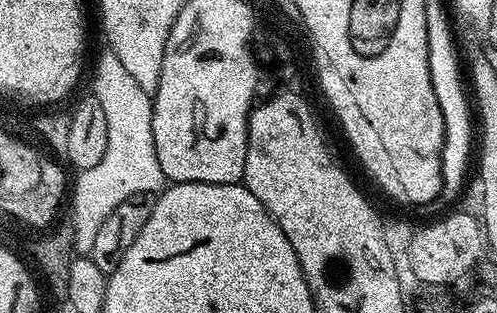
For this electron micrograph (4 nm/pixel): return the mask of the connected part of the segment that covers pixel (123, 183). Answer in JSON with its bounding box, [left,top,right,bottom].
[71,52,167,256]

